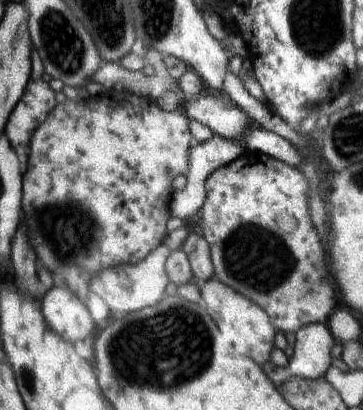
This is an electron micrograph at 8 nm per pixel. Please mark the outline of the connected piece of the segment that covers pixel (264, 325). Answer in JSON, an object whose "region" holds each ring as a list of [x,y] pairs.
{"region":[[[215,277],[207,280],[199,290],[209,316],[217,322],[219,330],[225,332],[233,340],[235,348],[239,348],[243,354],[249,354],[257,364],[265,364],[271,348],[275,348],[274,339],[277,332],[268,315],[257,304],[253,304],[235,290],[231,290],[229,286],[217,281]]]}

